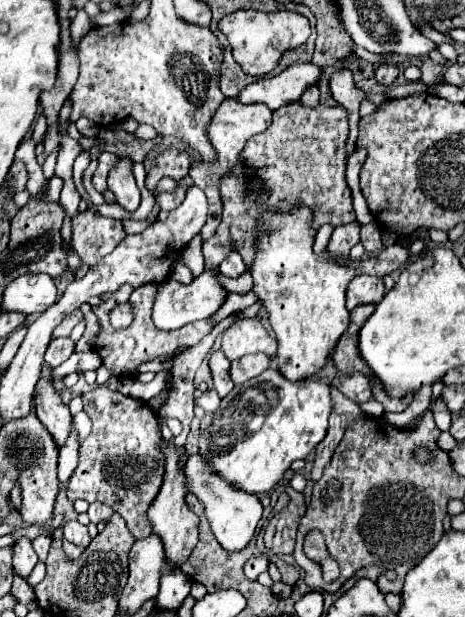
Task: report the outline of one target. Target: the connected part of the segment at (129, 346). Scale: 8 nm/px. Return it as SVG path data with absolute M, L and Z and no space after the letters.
M146 284L141 286L131 294L129 302L133 308L134 318L132 324L126 328L126 330L116 330L110 326L110 320L108 320L108 312L117 305L115 300L104 300L100 306L94 306L92 312L98 316L98 322L100 322L100 332L98 332L98 338L96 338L96 344L94 344L94 352L100 356L102 364L110 370L114 370L116 374L130 374L130 370L138 368L140 364L156 358L156 356L162 356L162 354L172 354L178 346L194 346L198 344L206 334L212 332L212 328L222 322L224 318L228 318L230 314L234 312L240 312L248 306L252 306L258 298L254 298L254 292L248 292L244 296L240 294L228 294L226 298L226 304L210 318L210 320L198 320L194 324L186 324L177 330L172 332L164 332L164 330L158 330L152 322L152 304L154 304L154 298L156 298L157 284Z

